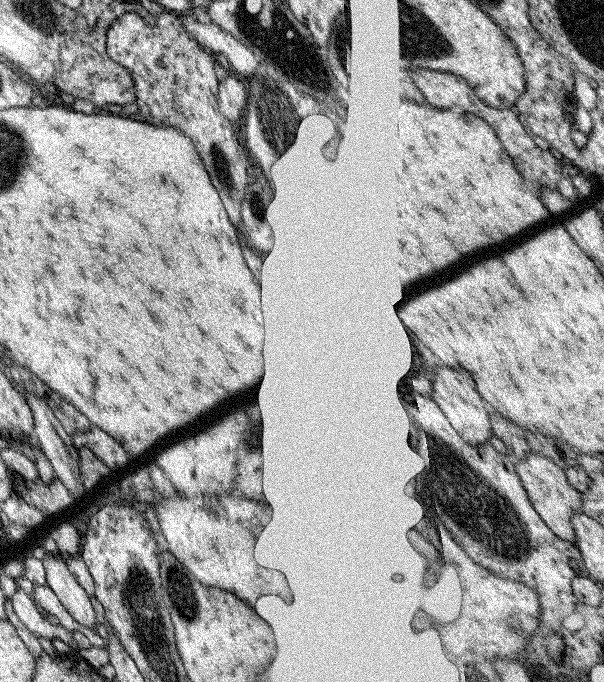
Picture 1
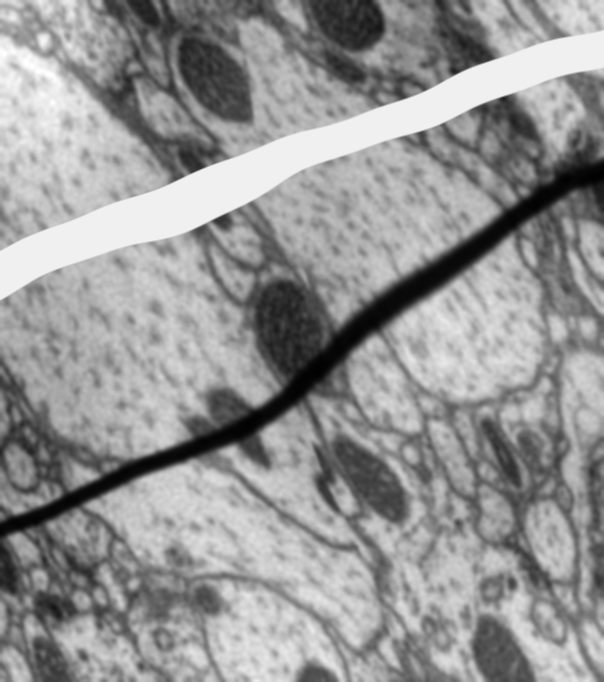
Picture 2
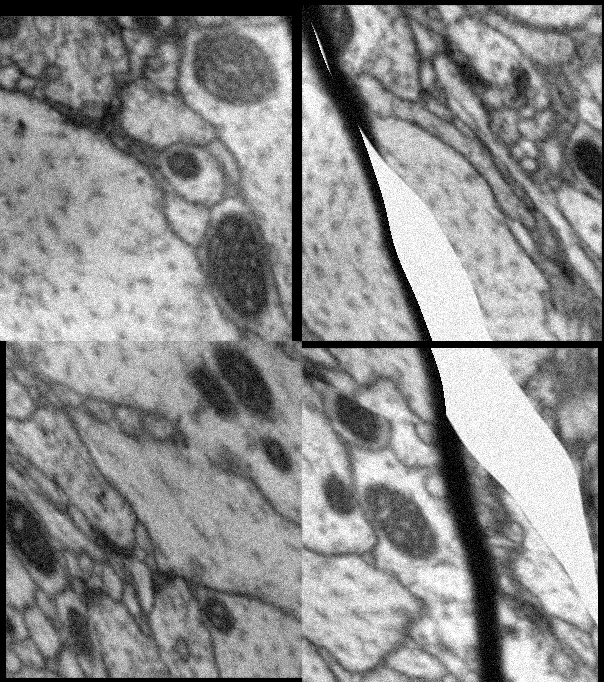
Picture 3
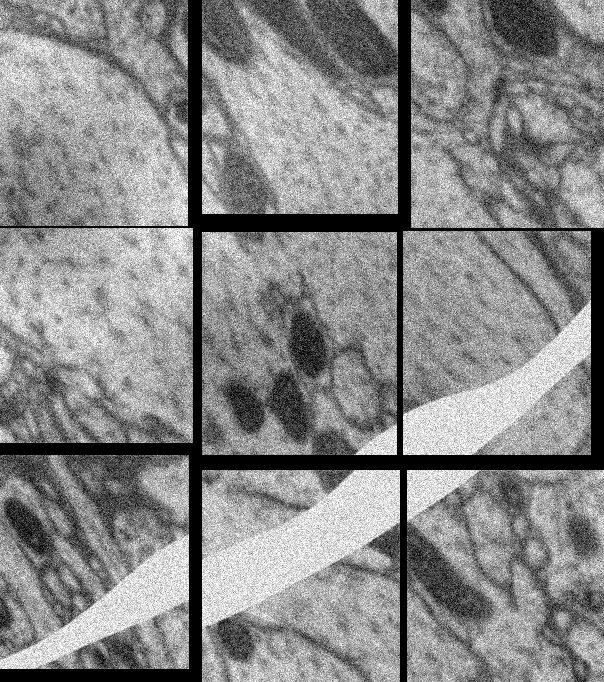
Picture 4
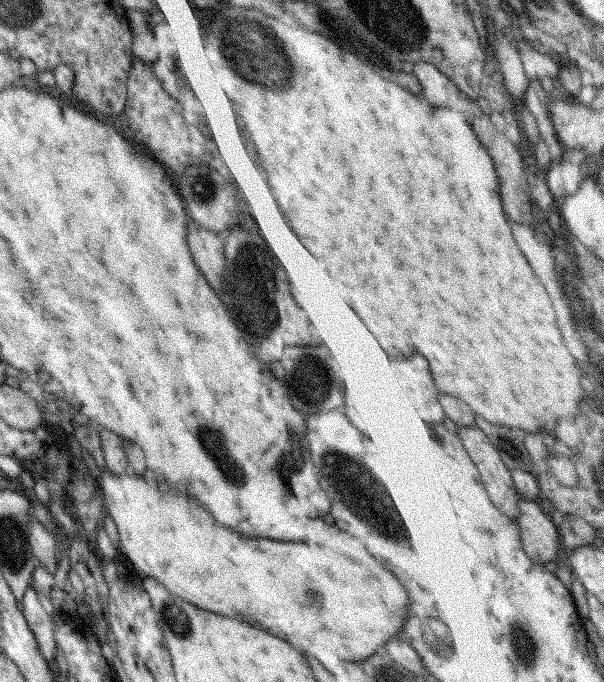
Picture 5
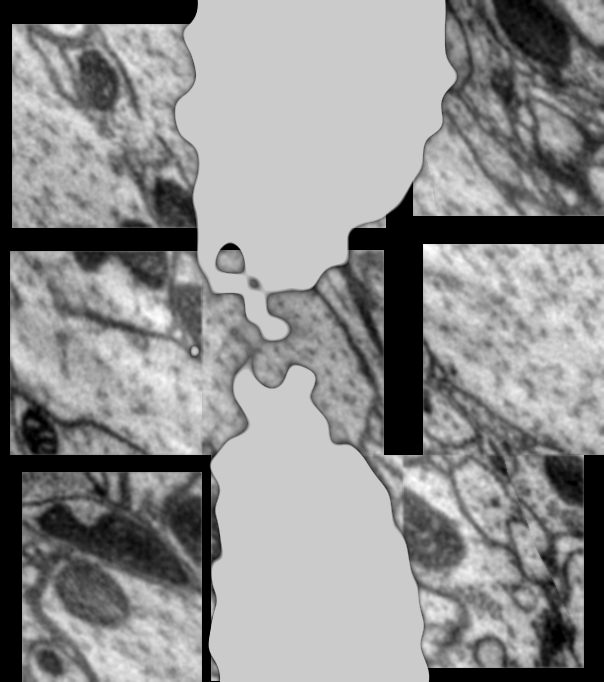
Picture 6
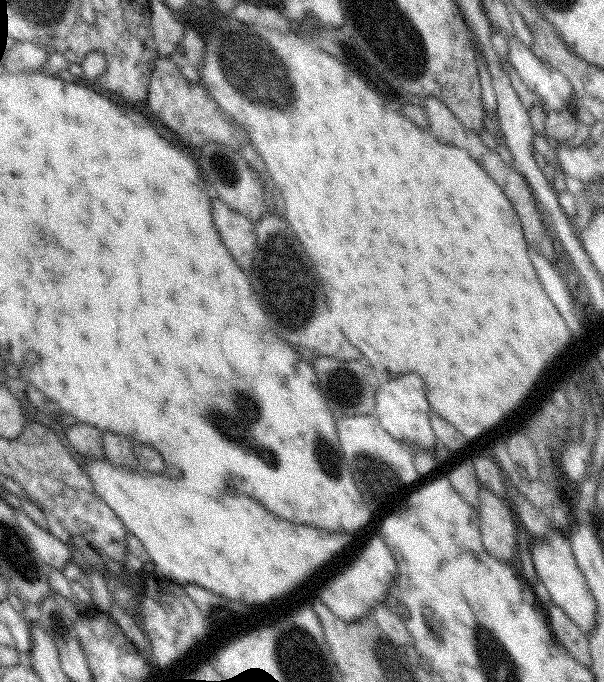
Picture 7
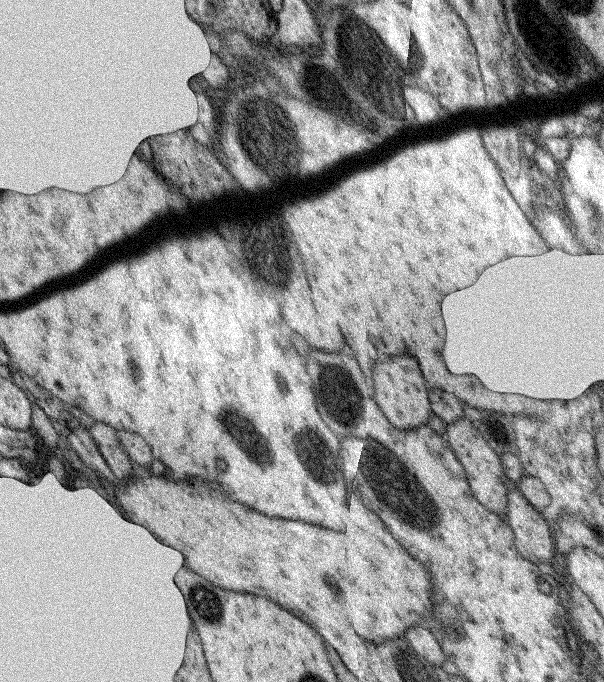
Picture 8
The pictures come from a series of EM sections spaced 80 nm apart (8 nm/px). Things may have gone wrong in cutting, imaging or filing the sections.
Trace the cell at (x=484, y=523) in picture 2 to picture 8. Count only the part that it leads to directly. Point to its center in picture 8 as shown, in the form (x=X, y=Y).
(x=533, y=537)

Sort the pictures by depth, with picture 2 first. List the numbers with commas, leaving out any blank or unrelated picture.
2, 3, 7, 5, 8, 4, 6, 1

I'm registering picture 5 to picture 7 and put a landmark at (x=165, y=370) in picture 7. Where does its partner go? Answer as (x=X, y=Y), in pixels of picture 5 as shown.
(x=150, y=376)

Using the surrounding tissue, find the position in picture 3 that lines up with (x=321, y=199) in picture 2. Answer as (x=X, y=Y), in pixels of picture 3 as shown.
(x=310, y=162)

